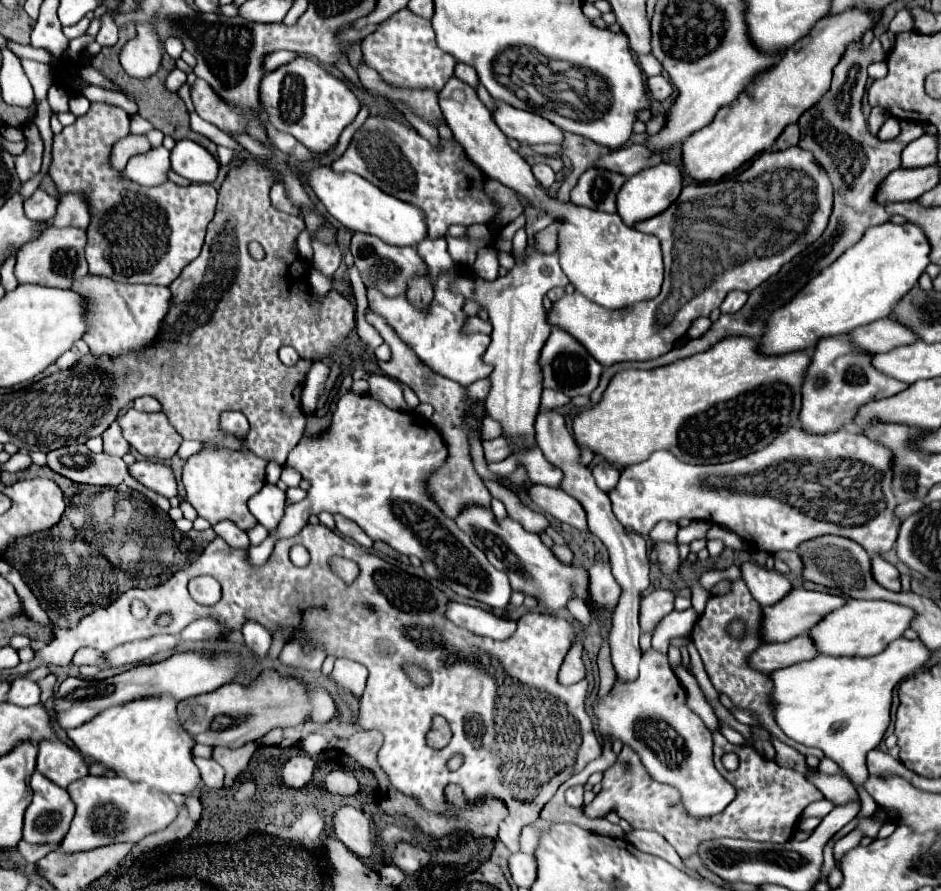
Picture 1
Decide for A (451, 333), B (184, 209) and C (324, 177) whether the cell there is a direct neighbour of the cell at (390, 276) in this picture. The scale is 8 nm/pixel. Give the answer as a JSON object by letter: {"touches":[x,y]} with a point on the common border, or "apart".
{"A":{"touches":[425,263]},"B":"apart","C":{"touches":[384,240]}}

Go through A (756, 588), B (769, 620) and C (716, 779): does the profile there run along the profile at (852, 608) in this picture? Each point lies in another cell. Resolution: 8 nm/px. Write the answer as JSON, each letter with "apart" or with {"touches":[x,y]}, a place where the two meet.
{"A":"apart","B":{"touches":[826,614]},"C":"apart"}

